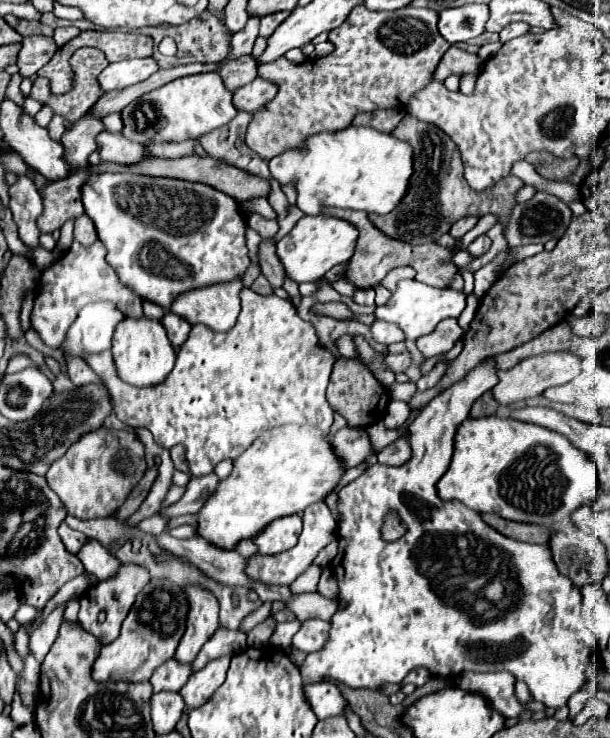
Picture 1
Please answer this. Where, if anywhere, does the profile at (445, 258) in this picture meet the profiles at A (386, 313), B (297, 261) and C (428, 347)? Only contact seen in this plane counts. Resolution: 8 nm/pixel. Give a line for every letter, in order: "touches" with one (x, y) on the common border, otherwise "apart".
A: touches (430, 285)
B: touches (348, 222)
C: apart

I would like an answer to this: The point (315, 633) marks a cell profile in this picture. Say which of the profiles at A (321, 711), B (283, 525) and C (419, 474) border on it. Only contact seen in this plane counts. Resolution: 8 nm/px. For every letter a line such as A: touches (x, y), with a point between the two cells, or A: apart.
A: apart
B: apart
C: touches (325, 642)

